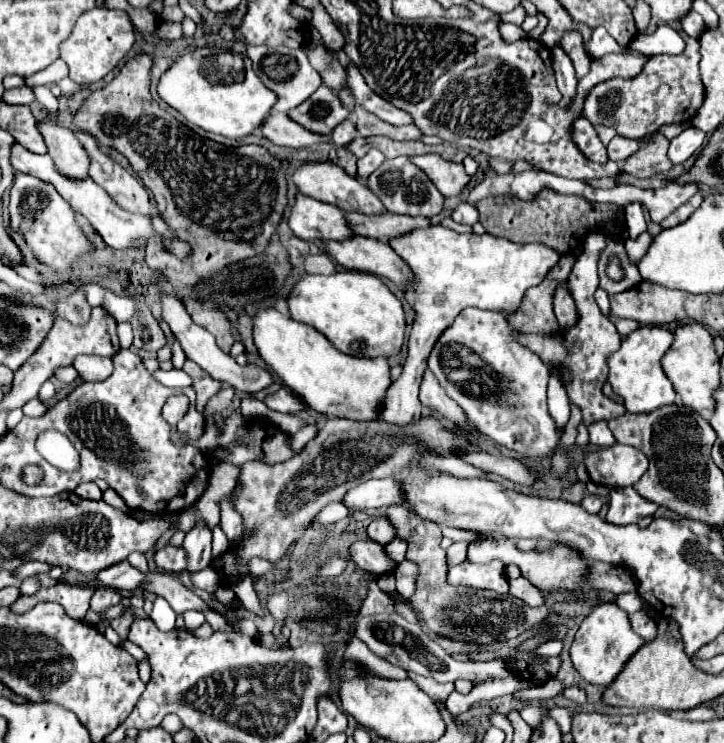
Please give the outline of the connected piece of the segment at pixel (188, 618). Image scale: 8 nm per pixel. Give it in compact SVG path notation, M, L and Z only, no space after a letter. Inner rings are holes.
M190 610L183 613L183 619L185 629L188 631L193 631L199 628L206 621L204 614L196 610Z

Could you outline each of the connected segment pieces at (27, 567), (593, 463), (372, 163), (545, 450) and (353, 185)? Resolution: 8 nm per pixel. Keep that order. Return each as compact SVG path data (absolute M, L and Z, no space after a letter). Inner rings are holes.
M25 562L21 564L13 574L17 576L17 580L23 580L27 574L35 574L35 572L49 572L49 564L41 564L41 562Z
M615 444L611 448L597 448L585 454L585 468L595 484L609 488L633 486L649 468L645 454L633 446Z
M371 148L359 162L357 162L357 174L361 176L361 178L367 178L373 170L377 170L379 166L381 166L381 162L385 160L385 156L377 150L377 148Z
M467 308L463 310L463 314L459 314L459 318L455 318L453 326L449 326L435 344L429 356L429 370L445 388L447 396L463 408L463 412L479 432L487 434L499 446L515 450L521 458L541 460L549 458L557 450L561 440L561 430L547 410L547 382L551 370L535 352L519 344L515 340L515 334L517 330L507 322L501 312Z
M329 162L303 164L301 168L295 170L293 182L297 184L301 194L307 194L307 196L321 200L321 202L327 202L327 204L333 204L333 206L341 208L343 212L359 212L359 214L369 214L369 216L387 212L383 202L379 202L379 198L363 182L359 182L355 176L349 176L343 168L329 164Z

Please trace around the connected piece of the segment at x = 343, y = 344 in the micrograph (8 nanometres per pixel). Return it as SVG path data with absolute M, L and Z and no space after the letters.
M337 272L331 276L305 274L289 294L291 318L323 332L337 350L351 356L393 356L405 338L405 314L399 298L367 272Z

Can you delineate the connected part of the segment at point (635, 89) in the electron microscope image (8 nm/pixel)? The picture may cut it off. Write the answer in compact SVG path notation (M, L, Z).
M681 34L687 42L687 48L681 56L653 56L645 62L643 70L635 78L609 78L605 82L599 82L591 88L591 92L585 96L583 104L583 116L591 120L591 124L605 124L613 126L617 134L627 138L641 138L645 134L657 132L663 124L671 122L691 122L691 118L697 114L701 102L703 102L703 84L699 78L699 44L697 40Z

